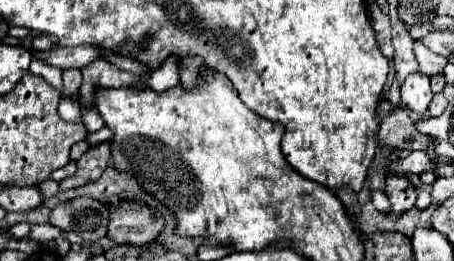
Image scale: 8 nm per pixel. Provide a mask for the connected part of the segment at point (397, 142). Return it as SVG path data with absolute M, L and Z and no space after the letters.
M392 107L392 111L382 117L376 139L384 147L392 147L392 149L396 147L396 149L406 149L406 151L426 149L430 141L428 135L422 135L416 131L404 107Z

